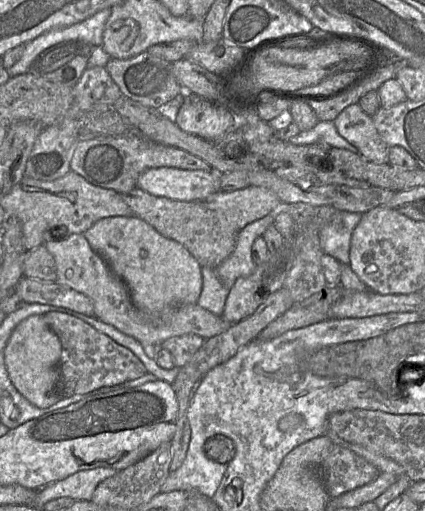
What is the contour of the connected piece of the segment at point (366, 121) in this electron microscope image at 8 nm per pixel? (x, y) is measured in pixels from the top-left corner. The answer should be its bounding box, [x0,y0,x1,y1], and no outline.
[333,103,389,164]

